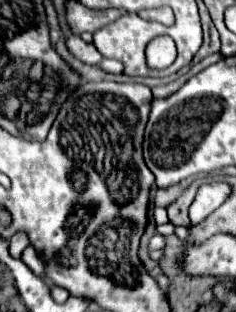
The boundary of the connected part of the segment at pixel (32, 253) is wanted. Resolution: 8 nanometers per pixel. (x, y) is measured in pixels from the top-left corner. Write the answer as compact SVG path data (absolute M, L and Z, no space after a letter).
M30 245L26 251L24 251L24 255L22 255L22 261L38 275L38 277L42 277L44 279L44 261L42 261L42 257L38 255L38 251Z

